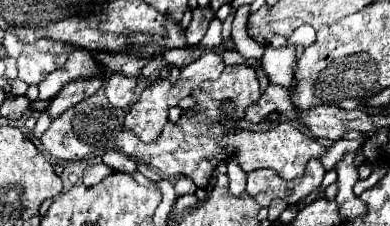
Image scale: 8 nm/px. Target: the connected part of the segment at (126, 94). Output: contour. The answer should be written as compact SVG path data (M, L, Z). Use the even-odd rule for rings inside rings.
M113 72L105 82L105 94L115 108L127 108L133 102L133 90L137 86L137 79L126 77L121 72Z

